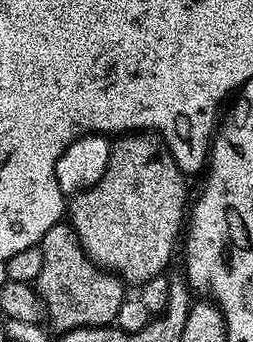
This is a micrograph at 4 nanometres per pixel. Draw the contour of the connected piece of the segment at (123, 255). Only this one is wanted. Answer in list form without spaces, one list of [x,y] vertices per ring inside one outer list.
[[[124,133],[111,144],[109,165],[105,170],[104,176],[102,176],[93,187],[71,196],[70,202],[66,207],[66,219],[67,222],[71,223],[84,252],[88,254],[99,267],[104,268],[105,271],[111,274],[120,276],[125,284],[132,285],[132,283],[135,283],[135,285],[141,285],[150,281],[156,275],[165,274],[165,272],[168,271],[168,262],[171,261],[172,254],[174,254],[175,251],[177,254],[178,244],[182,239],[182,228],[186,223],[186,205],[184,209],[184,198],[187,197],[188,191],[184,188],[184,182],[186,182],[184,172],[181,171],[180,166],[174,161],[172,154],[167,151],[164,141],[159,135],[155,133]]]

